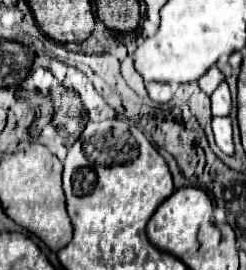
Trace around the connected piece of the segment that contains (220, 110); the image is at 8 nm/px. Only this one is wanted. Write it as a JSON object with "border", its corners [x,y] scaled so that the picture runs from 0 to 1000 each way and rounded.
{"border":[[[902,304],[886,319],[886,333],[862,348],[862,419],[854,374],[854,422],[862,430],[927,430],[935,422],[935,341],[927,341],[919,304]]]}

